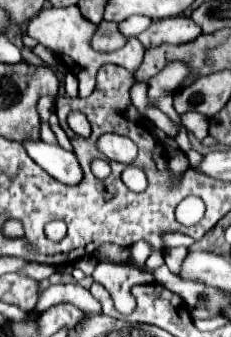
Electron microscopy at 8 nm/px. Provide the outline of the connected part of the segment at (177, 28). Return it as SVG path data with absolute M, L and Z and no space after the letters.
M169 17L169 19L159 19L153 21L151 27L141 33L141 43L147 47L157 47L163 43L171 43L171 45L181 45L181 43L189 43L193 39L197 39L201 35L201 27L189 19L189 17Z

